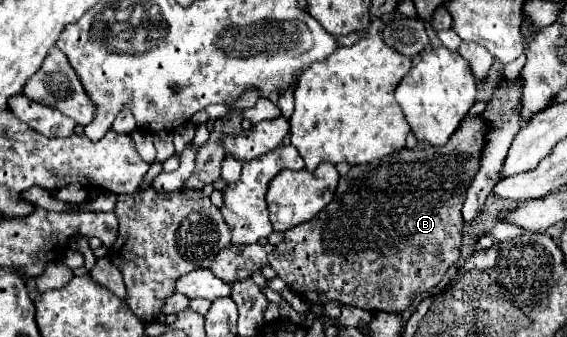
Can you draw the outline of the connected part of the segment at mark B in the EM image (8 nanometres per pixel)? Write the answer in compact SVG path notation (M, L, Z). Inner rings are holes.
M480 115L474 117L464 117L460 127L456 129L456 135L452 135L452 139L448 139L448 143L444 147L428 147L426 143L416 145L414 149L400 149L394 151L392 155L386 155L384 159L372 161L372 163L364 163L364 165L354 165L344 177L340 177L340 183L336 187L334 199L328 203L328 207L324 207L324 211L320 211L320 215L316 215L316 219L308 221L308 223L300 223L300 227L292 227L288 231L284 231L284 241L278 243L270 255L270 267L276 269L278 277L284 279L290 289L294 289L296 293L300 293L304 299L316 303L316 305L324 305L328 301L340 301L342 305L354 305L366 311L390 311L390 313L402 313L406 307L412 305L412 301L436 287L440 283L440 279L444 277L444 273L448 271L450 265L454 265L460 257L460 243L462 243L462 205L466 201L466 189L468 183L472 181L472 177L478 171L478 161L482 155L482 147L484 147L484 135L488 131L488 125L484 123L484 119L480 119Z

